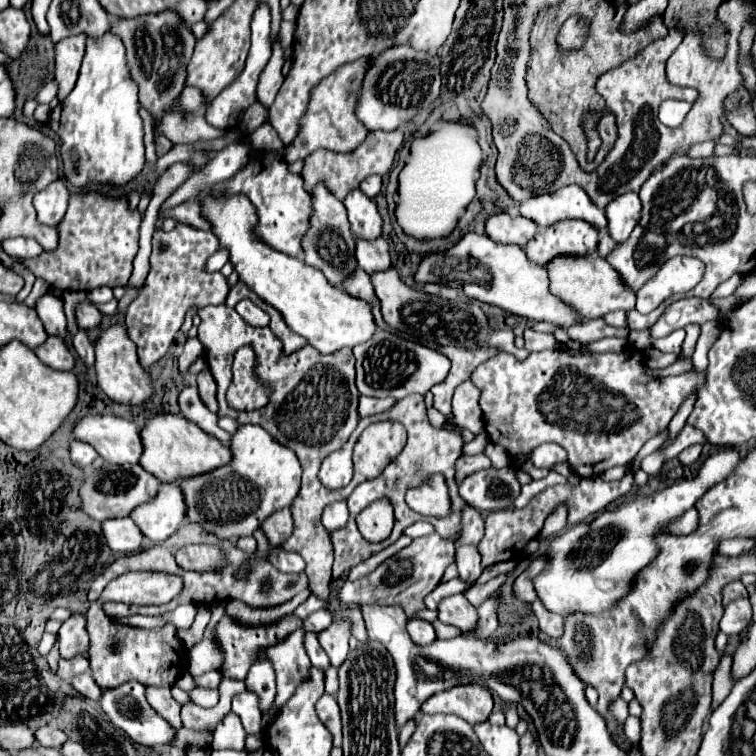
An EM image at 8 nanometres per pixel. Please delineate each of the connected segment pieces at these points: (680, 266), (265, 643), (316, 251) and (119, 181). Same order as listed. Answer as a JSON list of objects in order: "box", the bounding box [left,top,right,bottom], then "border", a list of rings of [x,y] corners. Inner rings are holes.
[{"box":[635,256,705,314],"border":[[[675,256],[661,266],[655,278],[636,292],[635,309],[643,314],[653,312],[665,298],[675,292],[691,290],[705,272],[705,264],[695,256]]]},{"box":[215,614,303,680],"border":[[[289,614],[285,616],[283,620],[279,620],[277,624],[273,626],[259,626],[259,628],[245,628],[241,624],[237,624],[233,618],[229,616],[223,616],[217,626],[215,626],[215,640],[221,648],[221,654],[223,654],[223,664],[221,664],[221,672],[227,676],[227,678],[233,678],[233,680],[245,680],[247,676],[247,670],[251,668],[253,662],[257,662],[257,656],[259,656],[259,650],[263,648],[269,648],[269,646],[275,646],[277,642],[285,640],[291,632],[295,632],[297,628],[303,626],[303,620],[299,620],[297,616]]]},{"box":[301,182,357,286],"border":[[[321,182],[315,184],[315,190],[311,194],[311,202],[313,202],[313,212],[311,212],[311,218],[309,218],[309,230],[305,232],[303,242],[301,242],[303,262],[321,270],[333,286],[341,286],[341,282],[357,266],[357,260],[353,258],[353,250],[355,250],[355,240],[353,238],[355,236],[349,228],[347,210],[345,210],[341,200],[337,200],[329,190],[325,190],[325,186]]]},{"box":[49,32,145,188],"border":[[[113,32],[103,34],[101,38],[87,38],[85,58],[79,70],[77,86],[71,94],[53,108],[49,128],[61,138],[61,158],[67,180],[77,188],[89,188],[93,184],[111,184],[115,188],[129,184],[145,166],[145,146],[143,146],[143,122],[139,116],[137,104],[137,84],[133,82],[127,66],[125,46],[121,38]]]}]

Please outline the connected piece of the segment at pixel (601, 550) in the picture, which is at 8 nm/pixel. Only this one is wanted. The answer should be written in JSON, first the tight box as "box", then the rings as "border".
{"box":[533,448,745,618],"border":[[[719,448],[703,462],[695,478],[681,478],[655,494],[639,496],[617,510],[605,510],[595,520],[569,526],[567,532],[551,538],[545,552],[545,570],[533,580],[537,598],[543,602],[545,610],[565,618],[577,612],[601,614],[615,608],[615,604],[631,592],[639,572],[657,558],[659,544],[655,540],[663,534],[665,526],[683,516],[685,510],[693,508],[697,498],[717,482],[725,480],[743,458],[745,450],[741,448]]]}

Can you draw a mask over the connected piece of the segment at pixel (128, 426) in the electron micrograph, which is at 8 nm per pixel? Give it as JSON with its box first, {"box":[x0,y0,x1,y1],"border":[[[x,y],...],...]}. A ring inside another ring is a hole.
{"box":[73,414,143,464],"border":[[[95,414],[79,420],[73,434],[89,442],[111,464],[137,464],[143,454],[141,426],[131,420]]]}

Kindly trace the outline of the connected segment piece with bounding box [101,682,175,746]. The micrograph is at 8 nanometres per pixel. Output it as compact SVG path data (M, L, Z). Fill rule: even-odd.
M125 682L125 684L117 686L117 690L103 690L101 708L105 710L105 714L109 716L113 726L127 732L137 744L165 746L165 744L171 744L175 738L175 730L169 726L169 722L165 722L165 718L161 718L149 706L149 702L145 698L145 686L141 686L139 682Z

